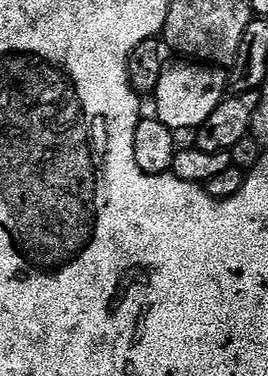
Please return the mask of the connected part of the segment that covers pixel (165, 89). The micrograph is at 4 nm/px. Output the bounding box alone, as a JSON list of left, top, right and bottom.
[154,58,230,134]

